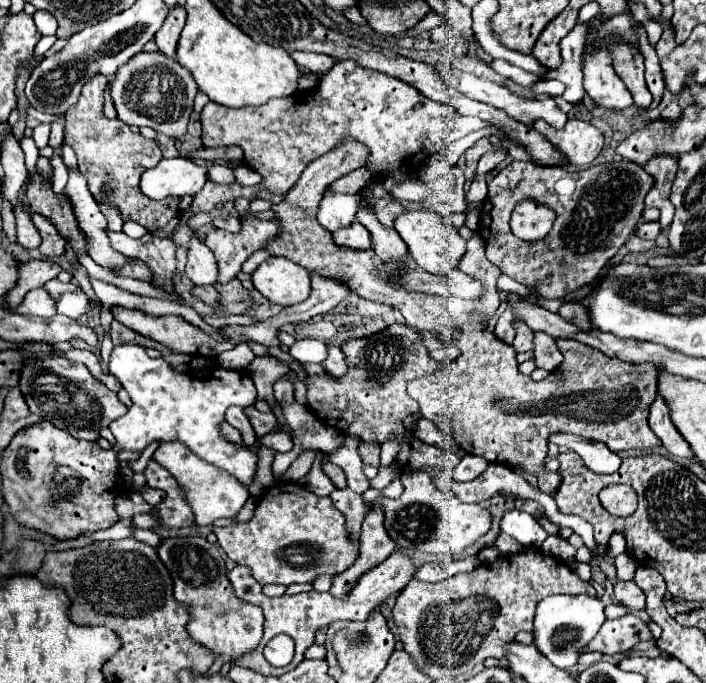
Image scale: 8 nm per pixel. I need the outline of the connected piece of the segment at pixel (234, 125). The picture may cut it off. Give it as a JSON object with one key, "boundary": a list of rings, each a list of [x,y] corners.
{"boundary":[[[338,61],[326,75],[322,75],[318,87],[312,91],[300,91],[292,97],[270,99],[260,107],[242,107],[242,109],[228,109],[218,103],[208,103],[202,113],[202,143],[206,147],[220,147],[220,145],[240,145],[244,149],[244,163],[258,171],[264,177],[262,187],[274,195],[286,195],[294,183],[300,179],[302,171],[308,163],[318,159],[320,155],[334,149],[342,139],[354,137],[362,141],[370,151],[368,165],[380,175],[390,171],[416,171],[428,155],[434,155],[446,149],[452,141],[488,127],[488,123],[476,117],[464,117],[454,107],[436,103],[424,95],[420,95],[412,85],[378,73],[366,67],[360,67],[356,61]]]}

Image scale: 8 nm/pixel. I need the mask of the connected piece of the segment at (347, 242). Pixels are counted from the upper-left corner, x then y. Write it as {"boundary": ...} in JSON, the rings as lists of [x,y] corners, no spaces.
{"boundary":[[[350,223],[348,227],[342,227],[340,231],[334,231],[334,243],[342,247],[352,249],[370,249],[372,241],[368,235],[368,229],[362,223]]]}

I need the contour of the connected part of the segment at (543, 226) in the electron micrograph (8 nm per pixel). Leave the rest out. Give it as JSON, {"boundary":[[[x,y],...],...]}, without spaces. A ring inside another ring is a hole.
{"boundary":[[[527,199],[518,203],[514,208],[510,228],[519,239],[538,241],[538,239],[544,239],[544,235],[548,235],[554,219],[556,215],[548,207]]]}

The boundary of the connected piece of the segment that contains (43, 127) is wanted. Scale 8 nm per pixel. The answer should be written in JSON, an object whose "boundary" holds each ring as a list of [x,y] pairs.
{"boundary":[[[40,123],[34,129],[34,141],[38,147],[46,147],[48,145],[48,135],[50,135],[50,125],[48,123]]]}

